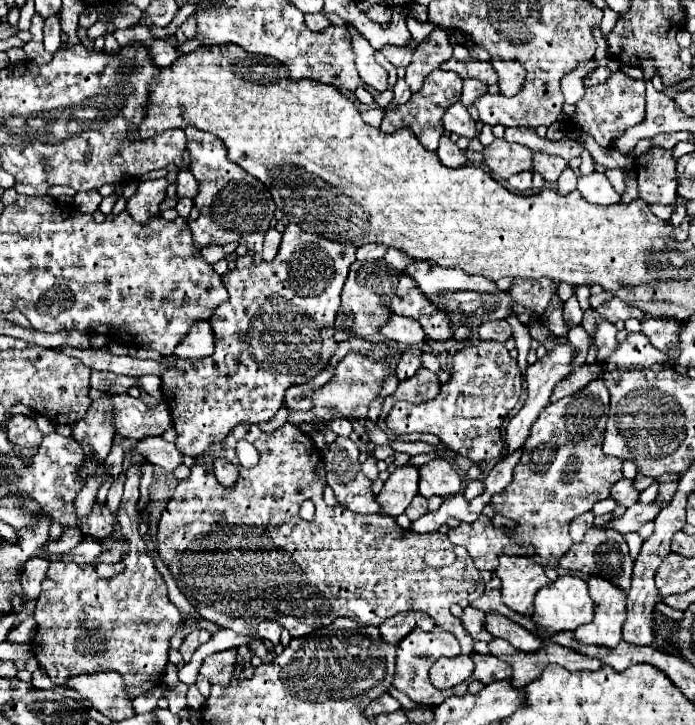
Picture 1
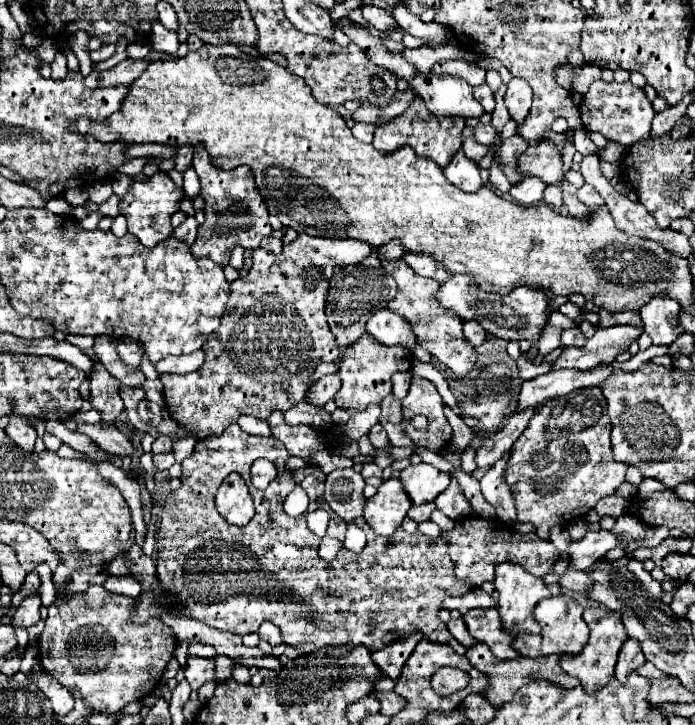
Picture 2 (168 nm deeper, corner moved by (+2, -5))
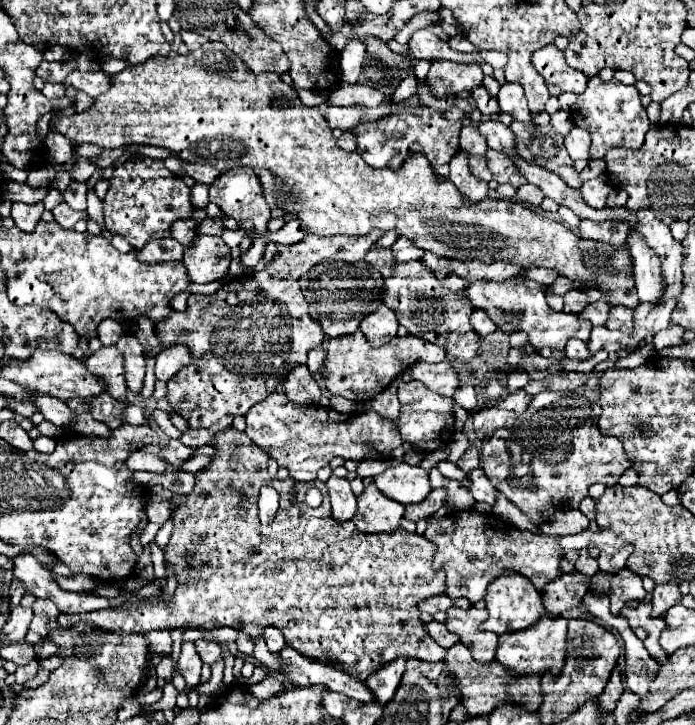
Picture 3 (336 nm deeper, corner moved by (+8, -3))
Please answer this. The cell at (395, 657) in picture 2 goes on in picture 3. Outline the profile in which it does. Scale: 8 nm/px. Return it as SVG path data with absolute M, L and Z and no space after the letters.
M395 661L395 665L387 665L387 669L379 669L379 673L373 673L365 681L365 685L371 689L373 701L377 705L383 707L393 699L397 687L401 683L403 671L405 671L405 661Z

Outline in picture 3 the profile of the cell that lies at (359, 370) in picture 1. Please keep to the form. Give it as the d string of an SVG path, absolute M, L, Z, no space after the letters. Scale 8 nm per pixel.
M355 331L353 335L343 335L343 337L333 339L333 345L327 345L327 347L329 347L329 351L325 357L323 371L321 371L321 375L325 379L325 387L333 395L341 395L349 401L373 399L375 395L385 391L397 375L407 371L417 361L441 363L447 357L447 351L443 347L423 341L419 337L413 337L413 335L395 337L391 343L375 349L369 345L369 341L365 339L365 335L361 331Z

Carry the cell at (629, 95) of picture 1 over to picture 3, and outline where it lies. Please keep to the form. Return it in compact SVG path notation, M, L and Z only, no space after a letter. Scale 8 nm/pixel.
M599 77L589 79L587 89L577 97L577 103L571 109L571 119L575 125L583 127L591 135L591 159L601 159L611 147L639 149L645 141L645 133L651 123L647 119L645 107L641 105L641 95L635 87L623 85L619 81L601 81Z

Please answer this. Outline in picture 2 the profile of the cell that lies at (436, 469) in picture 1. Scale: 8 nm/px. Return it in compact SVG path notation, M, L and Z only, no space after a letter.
M419 463L401 471L401 483L405 485L405 491L411 501L415 505L423 505L435 501L435 497L447 489L451 477L449 473L439 471L433 465Z

